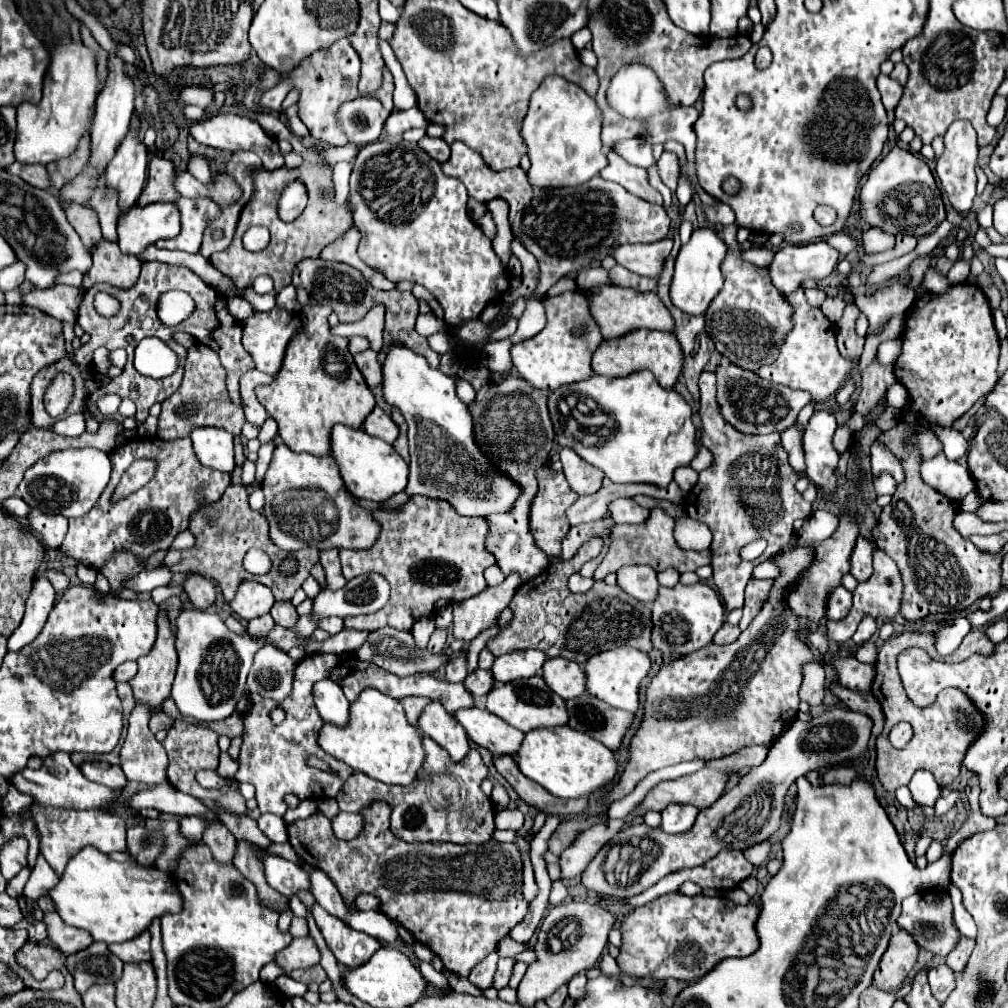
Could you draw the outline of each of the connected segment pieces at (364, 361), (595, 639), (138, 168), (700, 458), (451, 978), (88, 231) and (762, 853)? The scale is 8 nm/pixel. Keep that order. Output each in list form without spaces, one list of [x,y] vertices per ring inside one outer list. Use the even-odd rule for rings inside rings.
[[[368,349],[368,351],[362,351],[362,353],[354,355],[354,361],[356,361],[356,365],[358,365],[362,377],[366,379],[368,387],[370,387],[370,389],[378,387],[378,385],[380,385],[380,379],[382,379],[382,377],[380,377],[382,371],[380,371],[378,353],[372,351],[372,349]]]
[[[590,539],[570,561],[550,565],[536,579],[522,583],[510,603],[514,619],[486,645],[490,652],[498,657],[518,649],[538,649],[544,651],[546,657],[564,657],[582,665],[588,657],[620,645],[650,651],[650,603],[642,603],[626,595],[618,585],[606,585],[604,581],[596,581],[586,593],[572,593],[568,589],[568,577],[578,573],[582,565],[600,551],[602,539]]]
[[[130,127],[128,135],[120,141],[116,155],[106,167],[106,185],[114,187],[120,195],[120,211],[128,211],[146,181],[148,167],[148,149],[140,137],[140,131]]]
[[[698,443],[698,453],[696,453],[696,457],[690,461],[690,467],[692,467],[694,471],[702,471],[702,469],[710,467],[710,463],[712,463],[712,455],[710,455],[710,451],[704,449],[702,443]]]
[[[442,969],[442,975],[448,979],[448,983],[450,983],[450,987],[456,991],[456,993],[474,993],[474,995],[480,995],[480,989],[476,989],[470,981],[468,981],[468,977],[460,977],[460,975],[456,975],[456,973],[450,973],[450,971],[446,971],[446,969]]]
[[[68,203],[68,205],[62,205],[62,207],[64,207],[64,213],[66,213],[66,219],[74,225],[76,233],[82,237],[82,241],[86,243],[86,249],[90,251],[102,237],[96,215],[90,209],[80,207],[76,203]]]
[[[766,839],[764,843],[758,843],[756,847],[748,847],[748,849],[744,851],[744,857],[746,857],[754,867],[760,867],[760,865],[768,859],[770,849],[772,849],[772,843],[770,843],[770,839]]]

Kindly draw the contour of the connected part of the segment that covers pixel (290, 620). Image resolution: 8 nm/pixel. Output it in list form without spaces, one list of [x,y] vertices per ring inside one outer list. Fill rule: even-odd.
[[[290,601],[274,603],[274,607],[270,609],[270,615],[272,615],[274,623],[278,623],[278,625],[282,625],[282,627],[290,627],[290,625],[294,625],[296,619],[298,619],[296,607],[294,607]]]

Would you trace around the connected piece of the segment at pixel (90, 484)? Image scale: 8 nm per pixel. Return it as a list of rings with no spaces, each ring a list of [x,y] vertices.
[[[64,449],[46,455],[36,461],[24,475],[18,495],[34,509],[44,513],[60,513],[64,517],[82,517],[86,515],[102,491],[106,489],[112,473],[110,457],[100,449]]]

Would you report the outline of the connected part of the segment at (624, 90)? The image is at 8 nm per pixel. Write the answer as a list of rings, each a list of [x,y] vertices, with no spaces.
[[[632,63],[628,67],[622,67],[614,79],[610,81],[608,87],[608,103],[612,109],[616,109],[620,115],[624,117],[632,117],[632,119],[644,119],[646,121],[646,133],[644,139],[648,143],[666,143],[670,139],[676,139],[680,143],[684,143],[686,147],[686,155],[690,161],[690,169],[694,173],[694,147],[696,147],[696,133],[694,133],[694,123],[700,115],[700,111],[696,107],[670,107],[666,103],[664,91],[662,91],[662,83],[656,79],[654,71],[648,69],[642,63]]]

